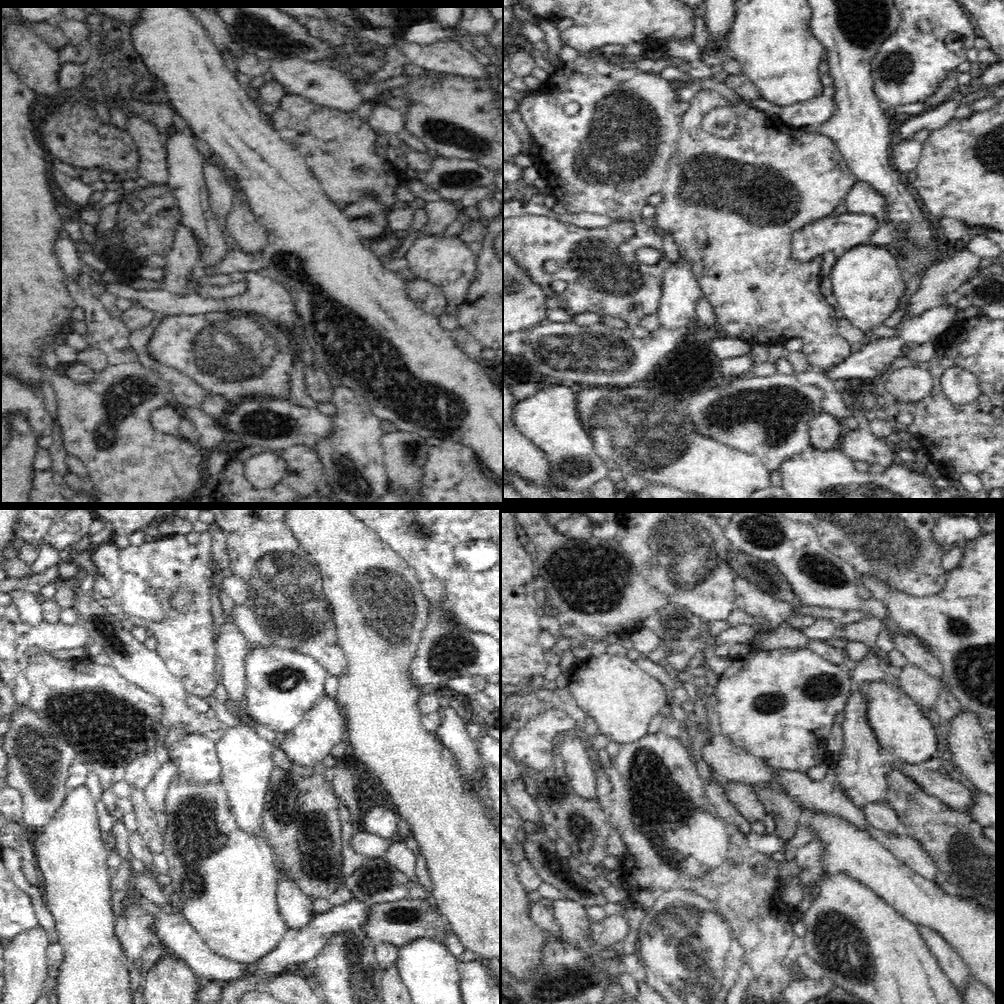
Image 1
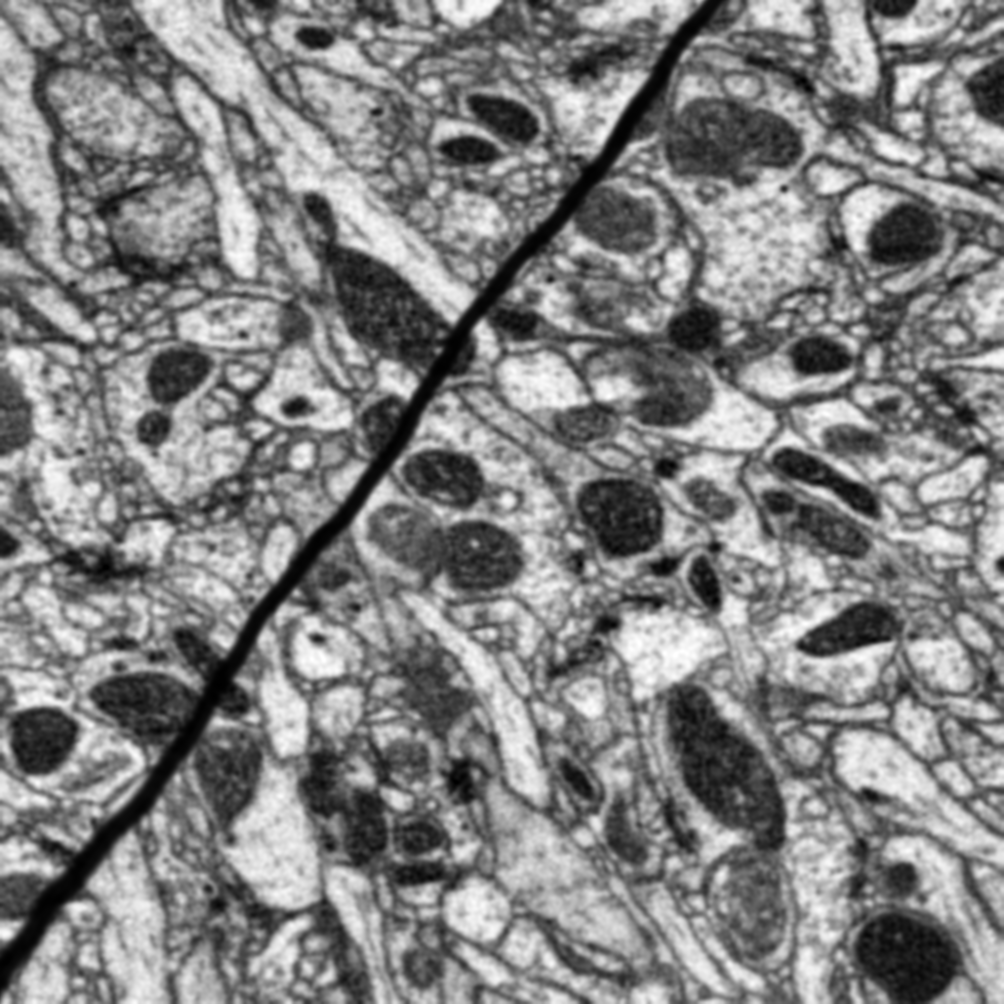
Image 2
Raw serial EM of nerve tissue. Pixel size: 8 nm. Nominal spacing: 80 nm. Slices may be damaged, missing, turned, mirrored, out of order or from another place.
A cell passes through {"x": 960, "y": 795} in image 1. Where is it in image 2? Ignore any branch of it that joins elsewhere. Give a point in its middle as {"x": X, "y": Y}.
{"x": 969, "y": 707}

